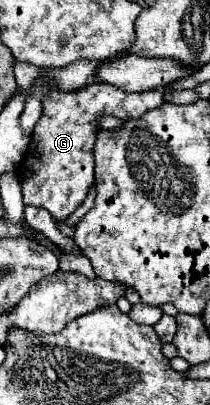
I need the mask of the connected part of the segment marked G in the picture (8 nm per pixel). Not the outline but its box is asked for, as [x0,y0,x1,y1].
[20,84,162,220]

